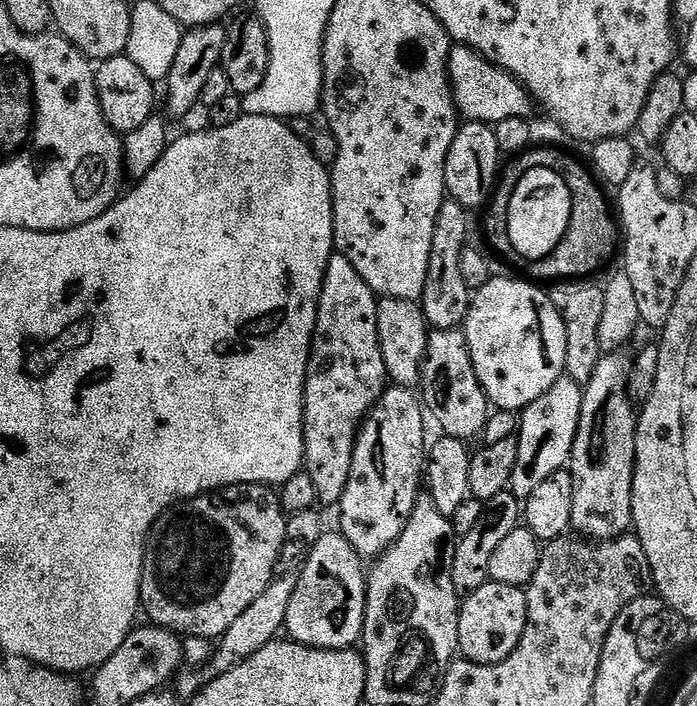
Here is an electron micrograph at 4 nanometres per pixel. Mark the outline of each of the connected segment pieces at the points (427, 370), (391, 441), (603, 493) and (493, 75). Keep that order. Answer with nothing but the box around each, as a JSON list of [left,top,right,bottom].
[[420,328,490,440],[338,387,426,558],[570,366,638,538],[448,47,526,126]]

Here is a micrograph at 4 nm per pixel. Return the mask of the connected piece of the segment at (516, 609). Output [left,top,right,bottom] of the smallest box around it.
[458,579,528,664]

